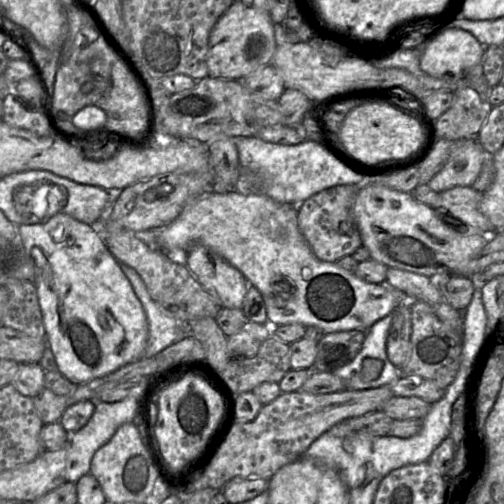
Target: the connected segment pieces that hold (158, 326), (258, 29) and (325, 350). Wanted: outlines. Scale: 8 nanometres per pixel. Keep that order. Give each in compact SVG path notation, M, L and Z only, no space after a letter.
M120 263L120 267L140 300L148 322L148 339L142 358L156 355L189 334L187 324L165 311L151 298L136 270L123 263Z
M234 1L210 32L206 60L208 76L218 79L243 79L269 64L275 50L274 23L269 13Z
M350 330L324 334L317 343L312 371L332 373L351 362L361 350L366 331Z

